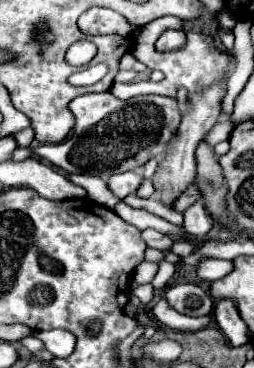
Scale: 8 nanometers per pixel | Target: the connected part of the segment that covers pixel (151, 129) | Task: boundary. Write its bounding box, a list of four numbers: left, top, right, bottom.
[35,91,181,179]

